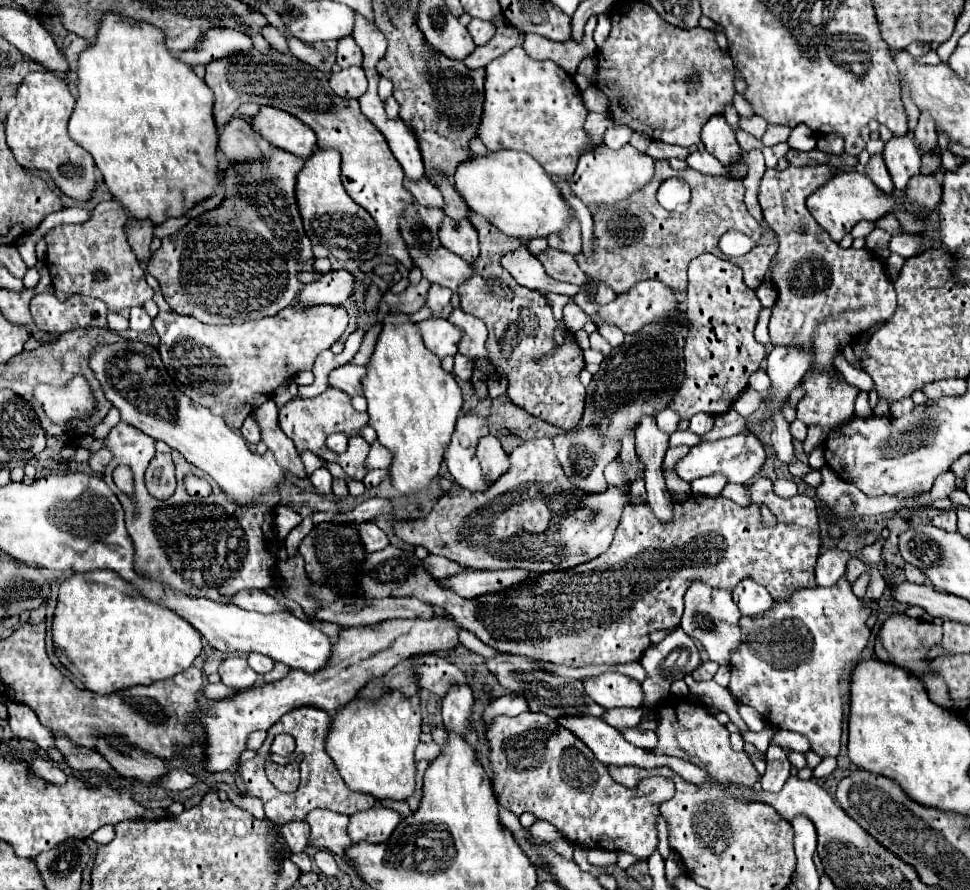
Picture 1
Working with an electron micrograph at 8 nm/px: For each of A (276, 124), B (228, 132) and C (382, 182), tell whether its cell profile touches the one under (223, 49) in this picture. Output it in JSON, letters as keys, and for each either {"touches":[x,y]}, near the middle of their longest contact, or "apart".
{"A":"apart","B":"apart","C":{"touches":[230,56]}}

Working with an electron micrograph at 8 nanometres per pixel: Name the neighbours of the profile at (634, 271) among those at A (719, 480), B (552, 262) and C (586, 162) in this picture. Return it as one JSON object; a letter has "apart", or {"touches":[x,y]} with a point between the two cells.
{"A":"apart","B":{"touches":[581,268]},"C":{"touches":[625,198]}}

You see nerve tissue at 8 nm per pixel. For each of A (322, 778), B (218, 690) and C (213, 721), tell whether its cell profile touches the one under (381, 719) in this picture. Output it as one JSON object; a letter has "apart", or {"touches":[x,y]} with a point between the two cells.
{"A":{"touches":[339,772]},"B":"apart","C":{"touches":[342,705]}}

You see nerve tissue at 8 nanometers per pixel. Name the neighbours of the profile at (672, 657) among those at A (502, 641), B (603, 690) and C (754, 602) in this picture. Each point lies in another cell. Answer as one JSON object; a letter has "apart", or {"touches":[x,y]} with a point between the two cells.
{"A":{"touches":[644,653]},"B":{"touches":[642,694]},"C":"apart"}

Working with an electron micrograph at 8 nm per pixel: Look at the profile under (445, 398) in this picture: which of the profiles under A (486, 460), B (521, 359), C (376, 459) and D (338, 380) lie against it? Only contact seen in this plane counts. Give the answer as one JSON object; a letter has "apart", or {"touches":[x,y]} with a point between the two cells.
{"A":"apart","B":"apart","C":{"touches":[387,449]},"D":{"touches":[362,379]}}

